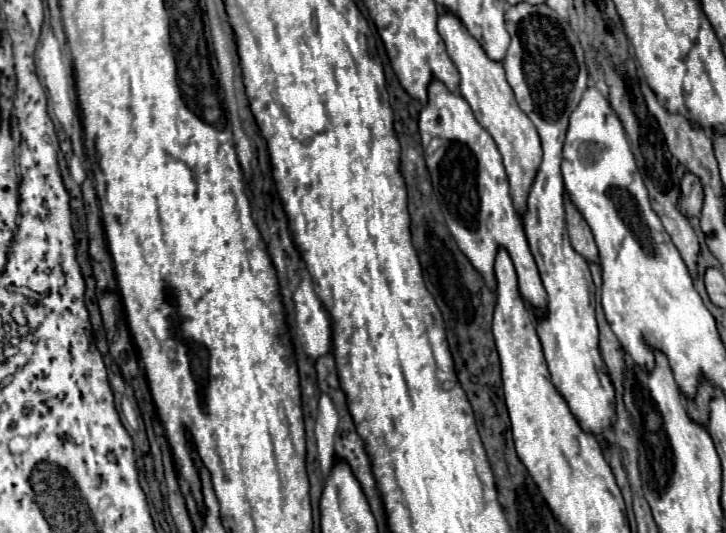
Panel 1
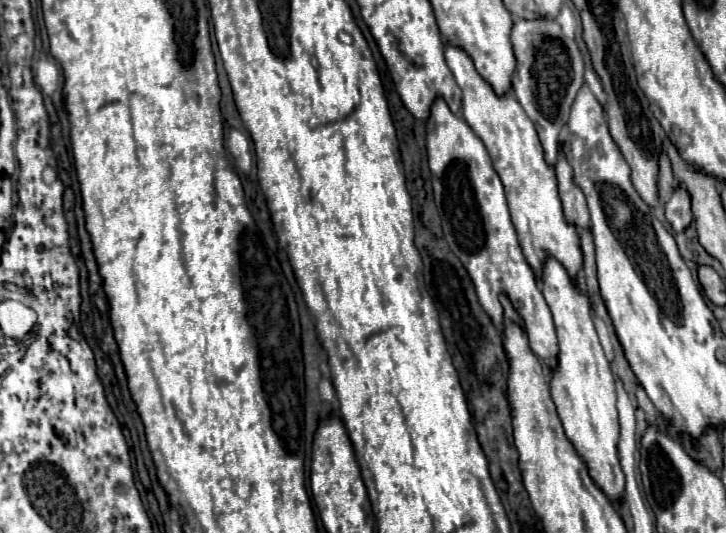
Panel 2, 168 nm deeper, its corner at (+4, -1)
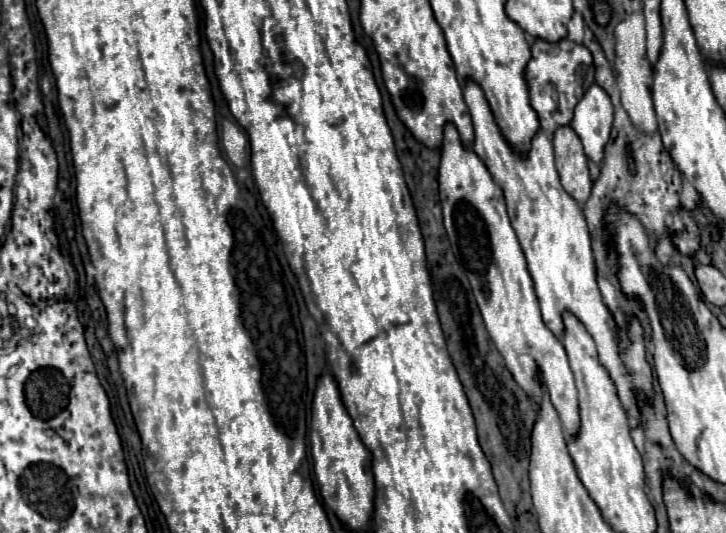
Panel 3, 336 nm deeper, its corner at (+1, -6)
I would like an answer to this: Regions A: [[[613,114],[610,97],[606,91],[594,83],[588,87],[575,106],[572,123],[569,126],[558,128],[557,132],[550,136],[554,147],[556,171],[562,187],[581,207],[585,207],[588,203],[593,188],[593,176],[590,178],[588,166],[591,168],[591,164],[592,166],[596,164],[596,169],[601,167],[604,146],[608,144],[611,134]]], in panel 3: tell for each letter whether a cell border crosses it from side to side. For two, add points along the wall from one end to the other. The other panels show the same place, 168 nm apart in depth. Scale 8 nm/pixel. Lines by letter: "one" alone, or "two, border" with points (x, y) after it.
A: two, border (569, 126), (577, 136), (590, 164)

